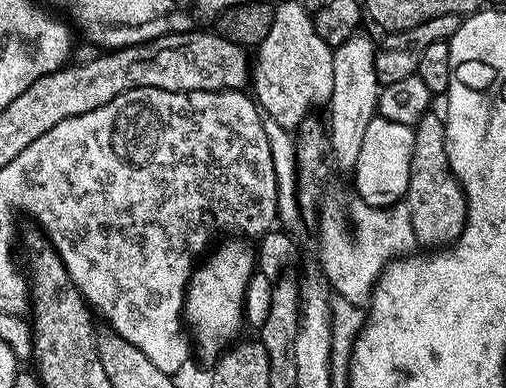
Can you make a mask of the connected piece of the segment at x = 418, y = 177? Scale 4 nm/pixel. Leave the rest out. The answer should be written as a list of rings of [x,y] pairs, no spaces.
[[[440,114],[424,115],[413,127],[411,177],[407,181],[407,193],[403,201],[409,206],[409,222],[422,248],[444,249],[461,238],[467,217],[465,190],[461,188],[461,183],[447,161],[445,121]]]

